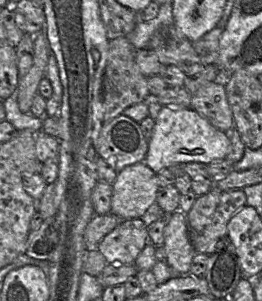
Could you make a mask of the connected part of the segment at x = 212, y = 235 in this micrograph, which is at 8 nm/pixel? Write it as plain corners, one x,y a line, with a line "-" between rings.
210,189
206,194
197,196
191,210
187,213
189,237
196,253
207,254
217,241
227,235
227,225
231,217
246,205
246,195
243,189
221,191

